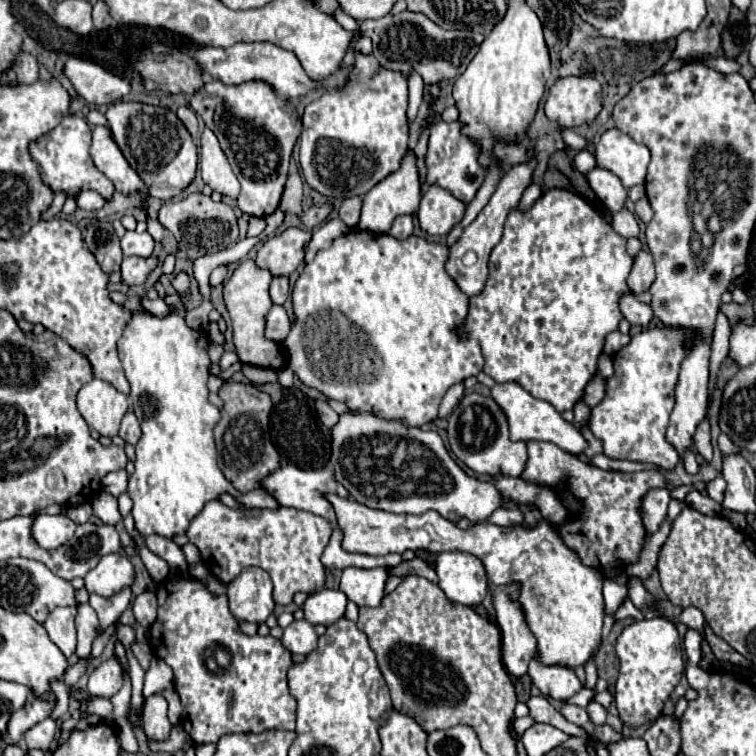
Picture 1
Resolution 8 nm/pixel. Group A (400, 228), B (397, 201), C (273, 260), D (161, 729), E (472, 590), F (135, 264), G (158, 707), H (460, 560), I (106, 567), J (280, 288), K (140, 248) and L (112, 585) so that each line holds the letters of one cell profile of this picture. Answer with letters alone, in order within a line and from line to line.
A
B
C
D G
E H
F
I L
J
K

